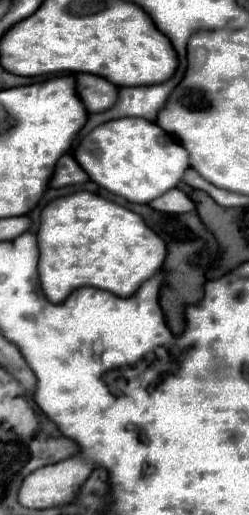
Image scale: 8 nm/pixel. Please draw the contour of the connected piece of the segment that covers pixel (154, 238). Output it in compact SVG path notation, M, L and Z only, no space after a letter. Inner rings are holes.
M88 191L58 197L44 207L38 247L42 289L54 303L66 301L66 297L80 287L96 287L118 297L130 297L144 281L162 271L166 259L166 243L140 215Z

